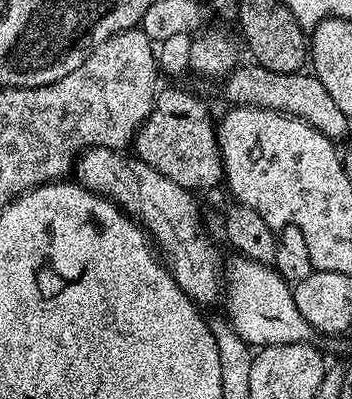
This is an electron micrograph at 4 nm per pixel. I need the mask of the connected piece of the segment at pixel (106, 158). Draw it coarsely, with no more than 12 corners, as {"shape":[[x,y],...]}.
{"shape":[[84,148],[73,176],[149,233],[200,306],[225,259],[196,193],[127,150]]}

